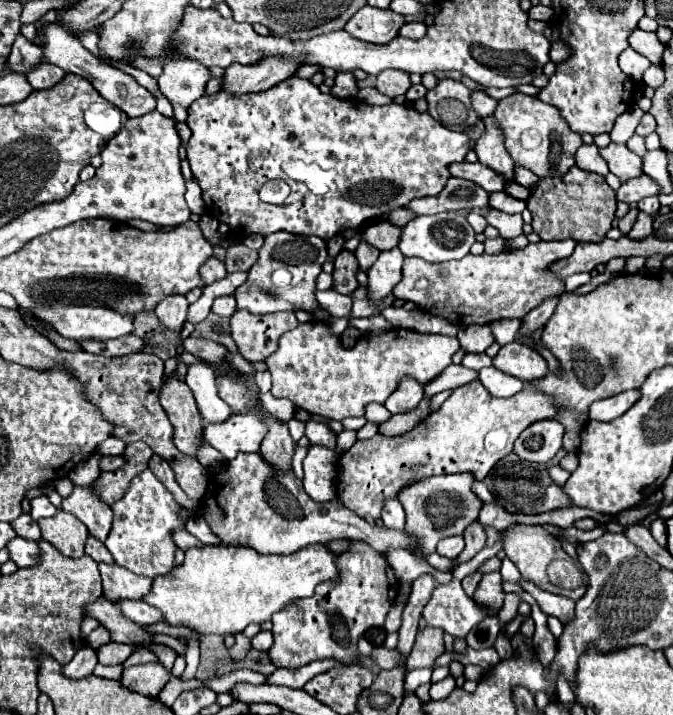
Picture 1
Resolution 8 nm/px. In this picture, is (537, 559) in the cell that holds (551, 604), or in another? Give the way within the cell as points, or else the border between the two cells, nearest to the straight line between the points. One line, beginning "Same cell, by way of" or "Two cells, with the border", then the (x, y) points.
Two cells, with the border (522, 579), (528, 582), (533, 582), (538, 588), (548, 591), (549, 593), (564, 595), (575, 601)

